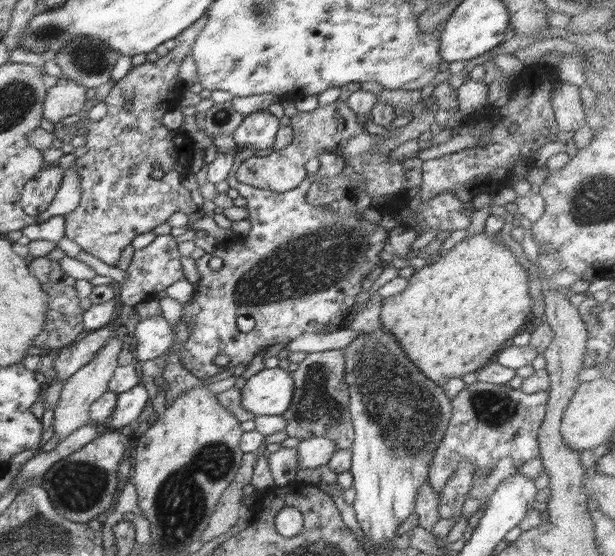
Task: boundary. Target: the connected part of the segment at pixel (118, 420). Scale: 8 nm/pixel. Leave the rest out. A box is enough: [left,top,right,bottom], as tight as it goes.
[105,383,150,431]

